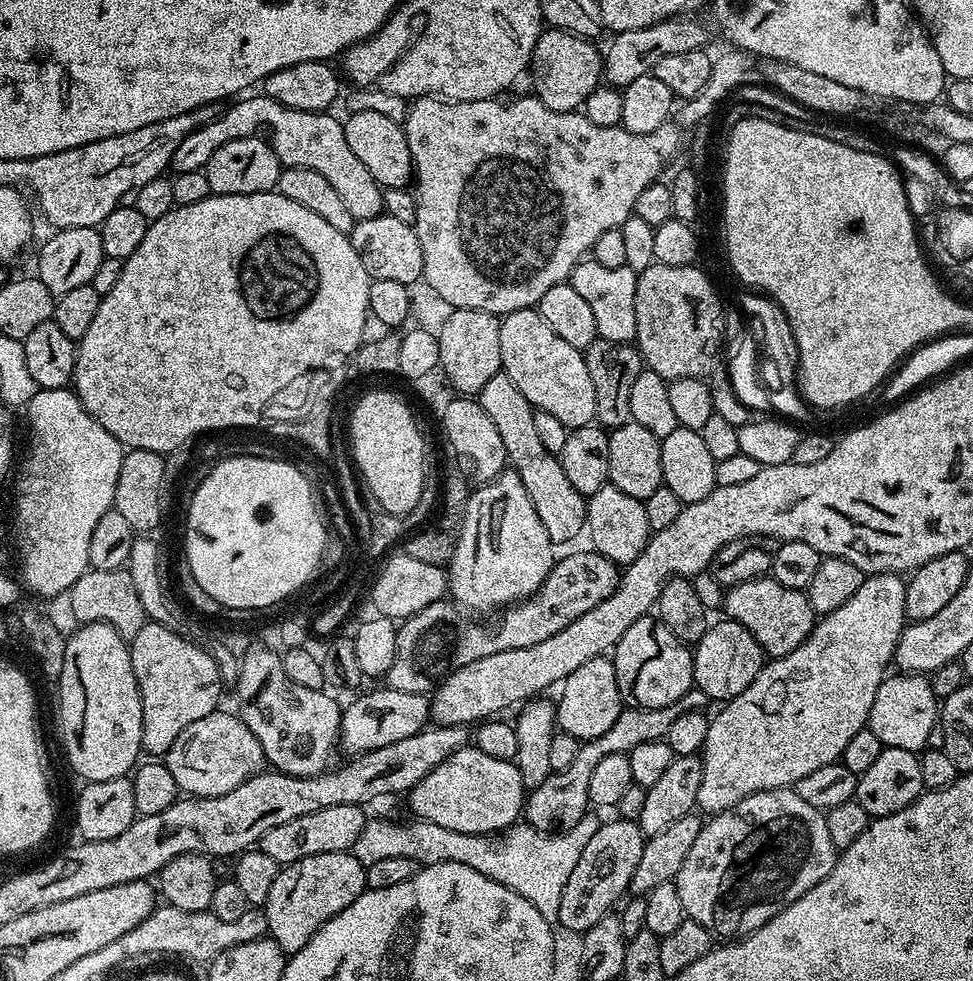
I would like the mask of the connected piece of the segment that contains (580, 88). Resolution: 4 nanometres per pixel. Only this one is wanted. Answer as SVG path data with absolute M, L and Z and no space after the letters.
M557 28L541 31L534 46L530 65L530 77L534 94L550 110L555 112L575 112L583 105L584 99L601 87L602 52L596 49L591 39L575 36Z

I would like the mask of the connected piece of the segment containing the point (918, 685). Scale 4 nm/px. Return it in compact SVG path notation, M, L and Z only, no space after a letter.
M893 674L885 675L883 682L878 686L878 694L874 694L874 706L870 706L867 728L878 737L885 748L910 750L919 753L929 747L932 731L938 728L938 697L932 689L931 679L924 674Z

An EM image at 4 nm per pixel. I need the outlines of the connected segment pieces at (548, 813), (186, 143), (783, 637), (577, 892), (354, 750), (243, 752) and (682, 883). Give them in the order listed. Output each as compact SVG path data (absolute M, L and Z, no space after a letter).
M693 690L687 692L680 699L678 707L671 708L634 708L625 707L621 711L618 722L606 730L606 734L598 734L598 738L583 741L578 750L578 758L570 762L561 772L552 772L541 782L538 787L527 793L523 819L539 832L555 832L574 828L577 822L586 815L590 805L588 803L588 791L590 790L590 777L606 754L627 754L634 750L634 746L642 746L642 742L662 740L667 737L674 718L678 718L681 712L695 712L707 709L710 701L705 692Z
M245 95L229 103L229 108L217 114L209 124L201 124L190 134L186 134L182 146L174 150L171 171L201 171L210 162L210 158L214 158L214 150L218 150L218 146L226 142L238 142L238 138L258 138L271 144L283 167L309 168L322 174L322 178L326 178L326 182L330 182L330 186L334 186L334 190L342 197L342 202L346 202L353 221L385 215L385 189L370 175L370 170L366 170L366 165L358 159L354 150L350 150L344 125L339 119L336 121L334 117L328 116L332 114L327 111L290 110L266 95L252 95Z
M771 578L747 580L731 585L725 591L722 612L729 620L737 620L764 647L765 657L775 658L790 654L812 633L818 614L810 606L801 589L787 588Z
M613 818L609 824L601 823L594 838L586 842L586 850L582 850L582 858L578 858L578 866L574 866L566 890L562 890L558 924L575 934L583 934L594 922L609 915L615 909L612 907L621 903L620 895L628 892L630 878L634 878L634 870L638 870L638 858L642 858L645 839L635 820Z
M387 686L376 688L373 692L361 691L352 705L345 707L340 714L340 738L339 743L348 754L359 754L378 750L382 746L390 746L390 742L402 742L402 738L410 738L414 734L423 732L430 720L430 700L427 695L419 692L407 692L406 690L394 690Z
M217 710L206 714L206 718L198 718L198 722L190 722L190 726L174 738L166 763L170 774L174 774L177 789L189 797L199 798L221 796L242 786L242 782L265 767L266 761L258 738L254 738L239 715Z
M767 788L742 798L725 812L717 812L701 827L682 870L674 881L687 919L698 922L716 938L743 938L762 927L790 902L802 898L806 890L818 886L834 870L838 850L830 842L826 815L802 802L792 788Z

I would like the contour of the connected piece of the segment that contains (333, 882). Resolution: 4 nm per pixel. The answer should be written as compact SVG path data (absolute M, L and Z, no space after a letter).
M351 851L334 854L310 854L293 864L285 864L280 869L262 911L268 923L267 935L276 941L285 954L302 950L306 942L326 921L334 918L354 898L358 898L368 888L366 867Z

